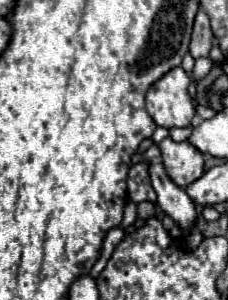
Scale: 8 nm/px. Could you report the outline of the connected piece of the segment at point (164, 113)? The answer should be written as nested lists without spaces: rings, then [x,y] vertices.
[[[172,68],[146,94],[146,110],[162,128],[188,128],[196,110],[188,94],[190,76],[182,68]]]

